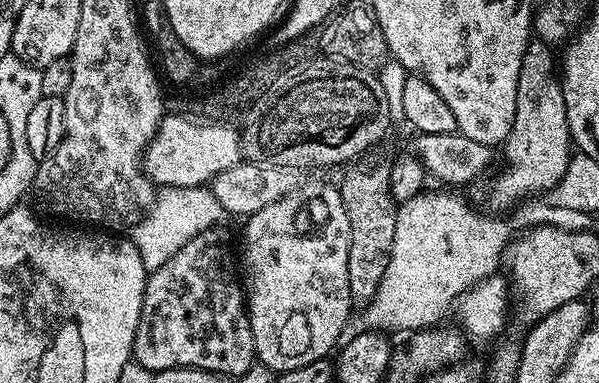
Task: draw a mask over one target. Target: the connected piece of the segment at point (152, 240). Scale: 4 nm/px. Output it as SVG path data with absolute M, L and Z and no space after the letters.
M209 187L163 188L155 196L148 215L139 225L134 226L132 240L140 251L140 259L146 270L153 271L164 267L164 263L168 263L168 259L172 259L172 255L176 255L186 243L196 239L196 235L221 226L222 217L226 216L226 209L220 205L220 199L216 199Z

